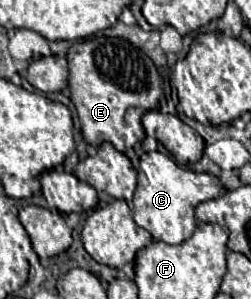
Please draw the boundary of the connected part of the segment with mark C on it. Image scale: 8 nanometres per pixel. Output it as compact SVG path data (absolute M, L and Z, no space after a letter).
M146 152L140 158L138 188L134 192L134 222L148 230L154 240L166 244L182 244L196 230L194 208L204 202L218 198L222 184L214 174L200 174L178 166L170 156L160 152Z

